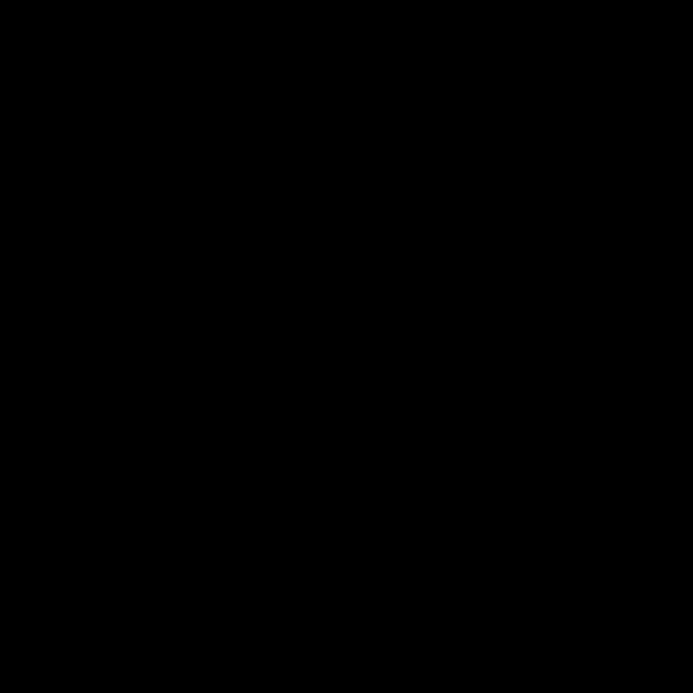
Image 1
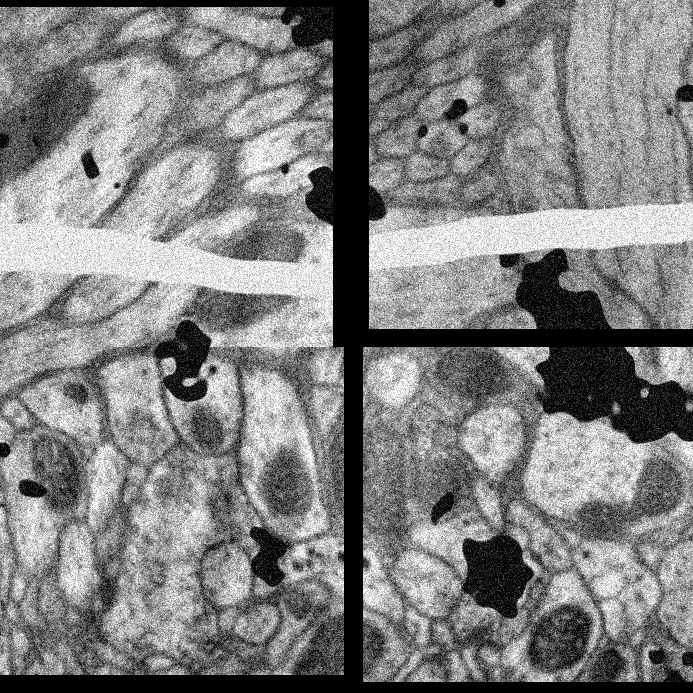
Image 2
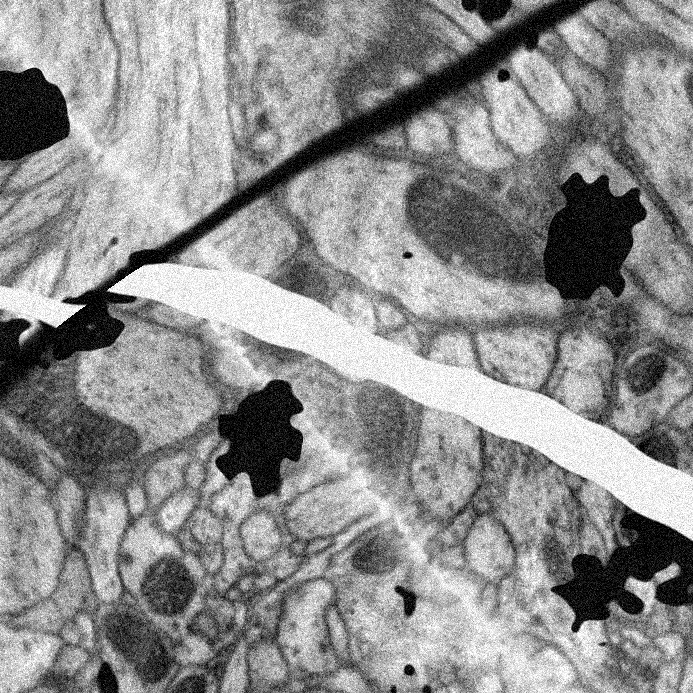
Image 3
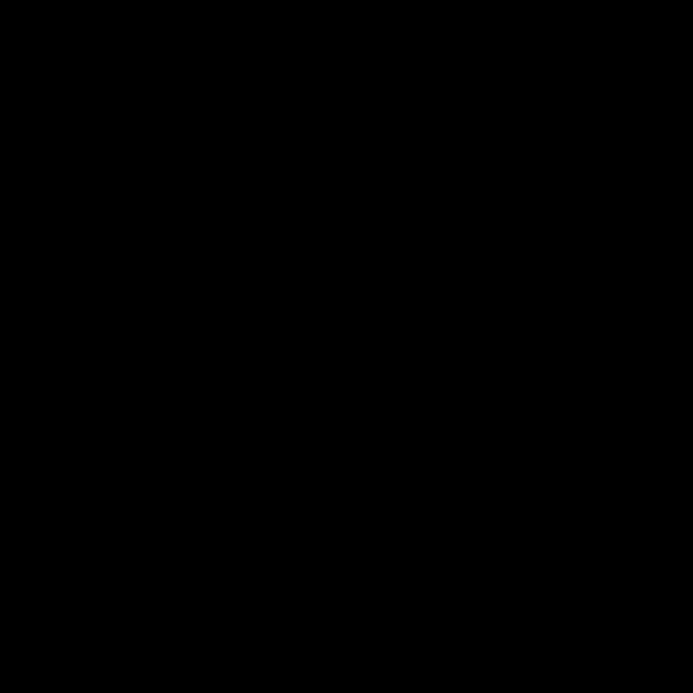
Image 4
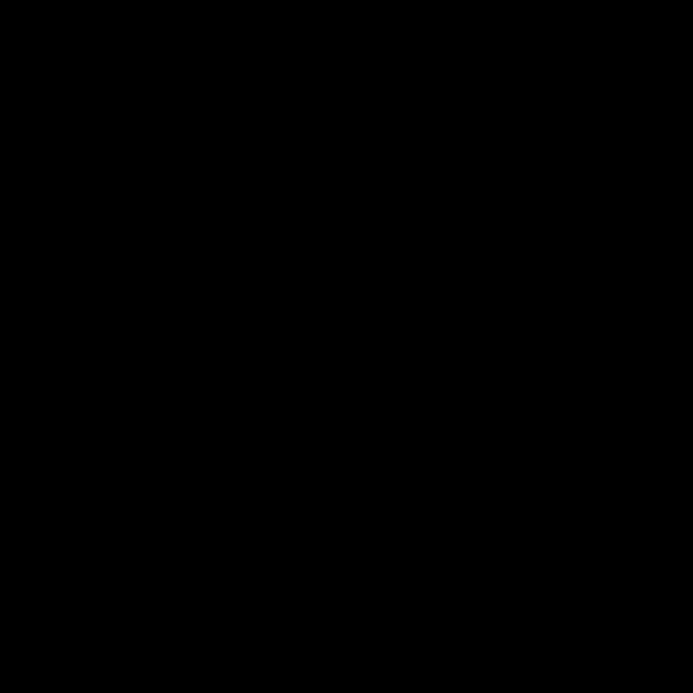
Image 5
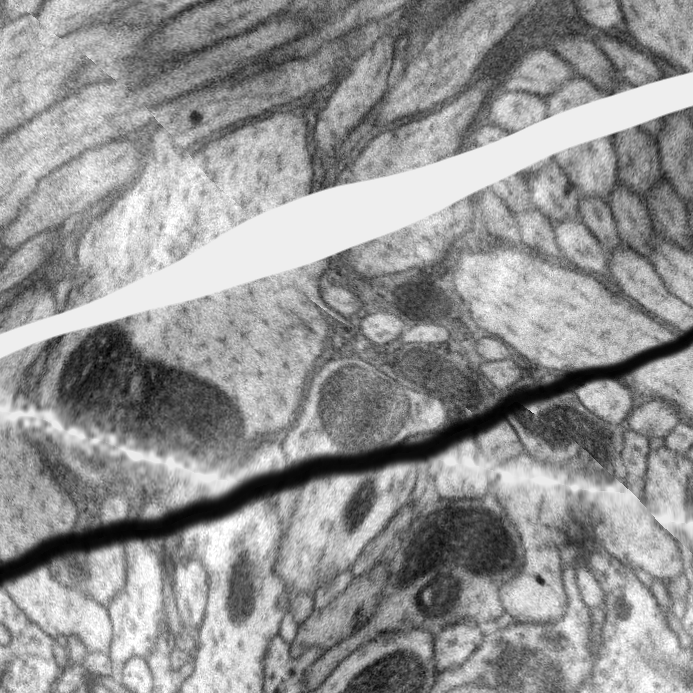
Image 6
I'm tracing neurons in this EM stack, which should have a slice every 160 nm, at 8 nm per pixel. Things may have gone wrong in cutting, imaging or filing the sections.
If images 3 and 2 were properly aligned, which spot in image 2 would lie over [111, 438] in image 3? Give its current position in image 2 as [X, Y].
[600, 521]

